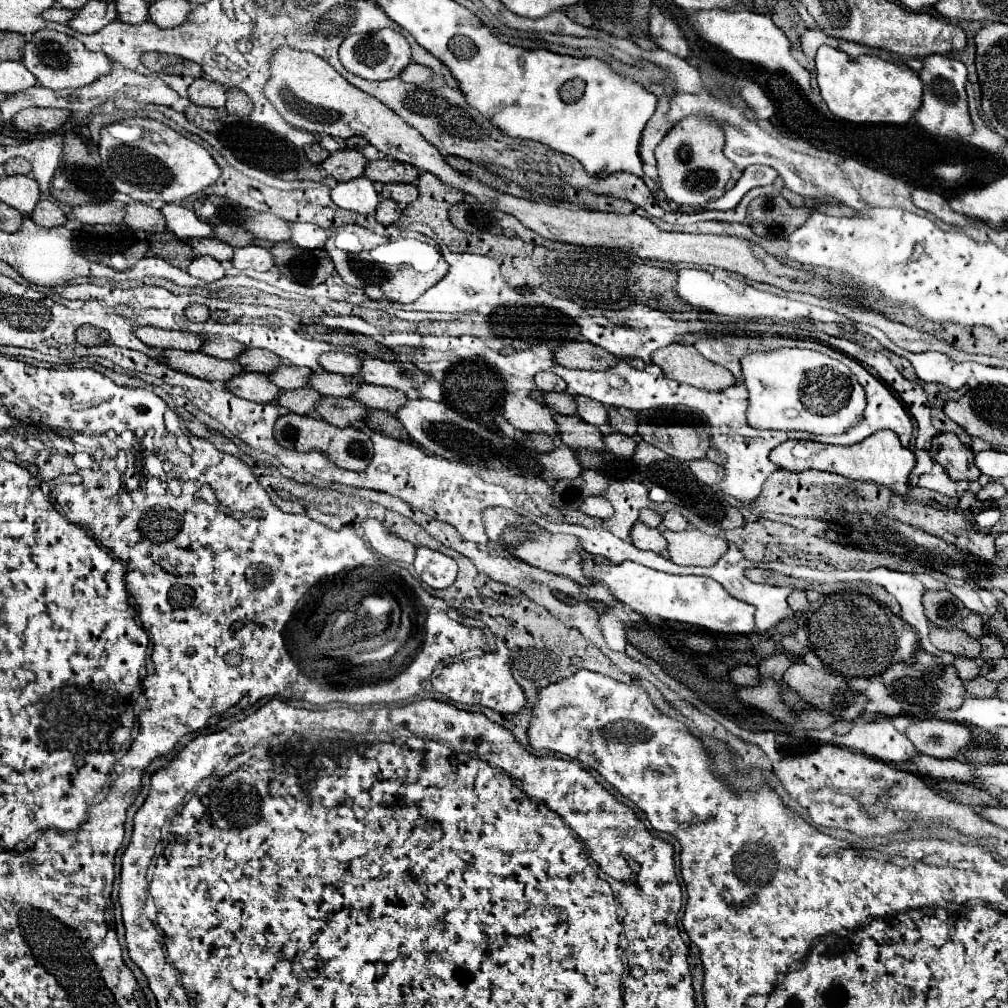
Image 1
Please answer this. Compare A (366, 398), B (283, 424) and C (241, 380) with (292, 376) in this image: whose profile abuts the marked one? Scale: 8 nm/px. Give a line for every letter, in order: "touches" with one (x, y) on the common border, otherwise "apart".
A: apart
B: apart
C: touches (272, 382)

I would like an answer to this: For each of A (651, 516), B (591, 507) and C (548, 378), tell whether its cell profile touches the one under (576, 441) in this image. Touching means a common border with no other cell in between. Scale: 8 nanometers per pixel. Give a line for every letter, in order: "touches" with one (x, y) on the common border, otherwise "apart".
A: apart
B: apart
C: apart

